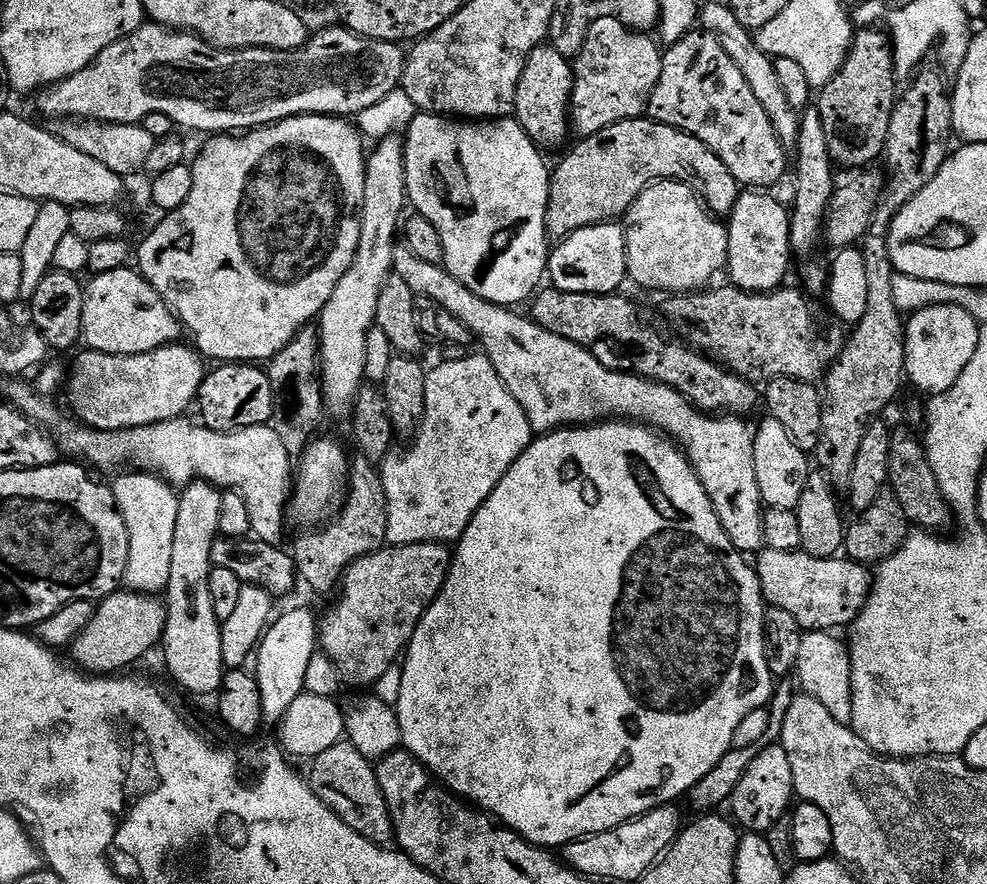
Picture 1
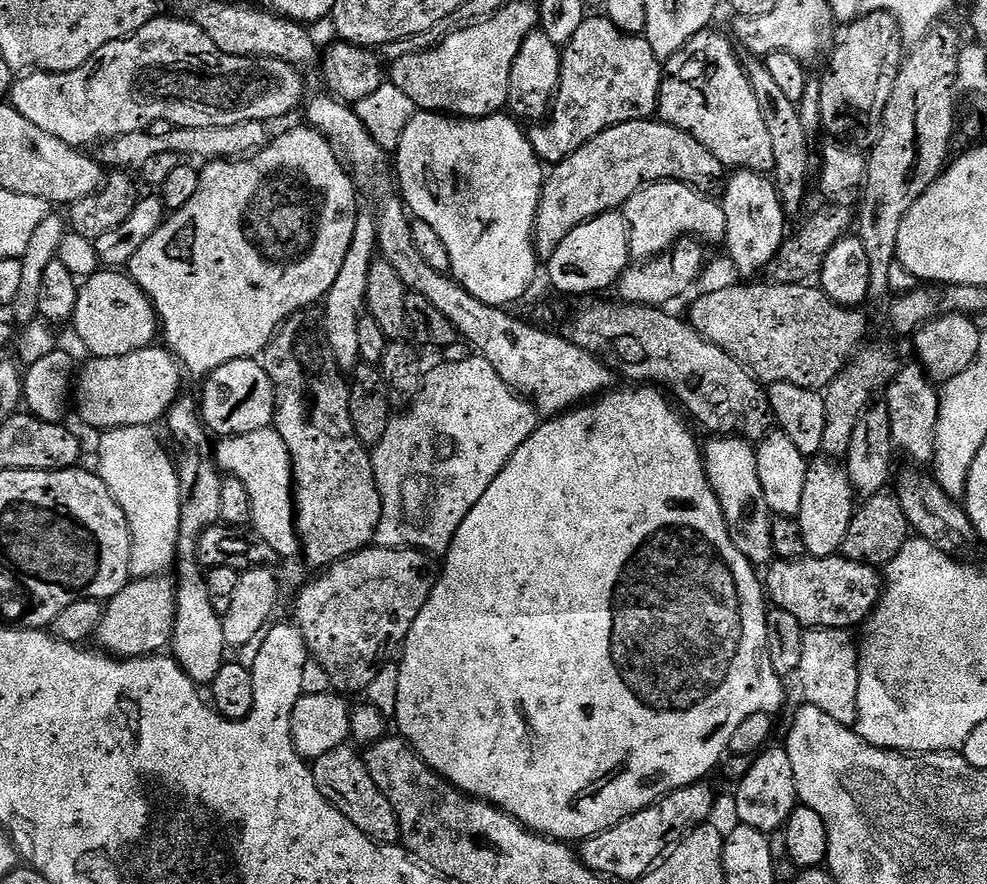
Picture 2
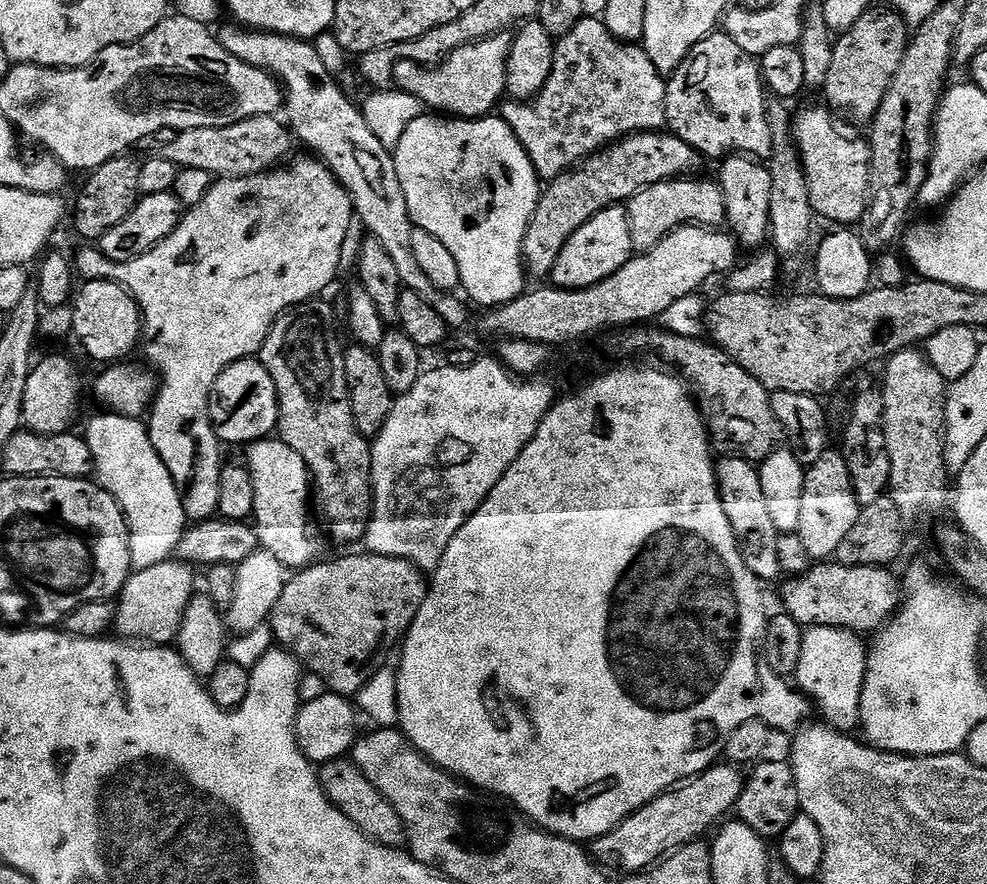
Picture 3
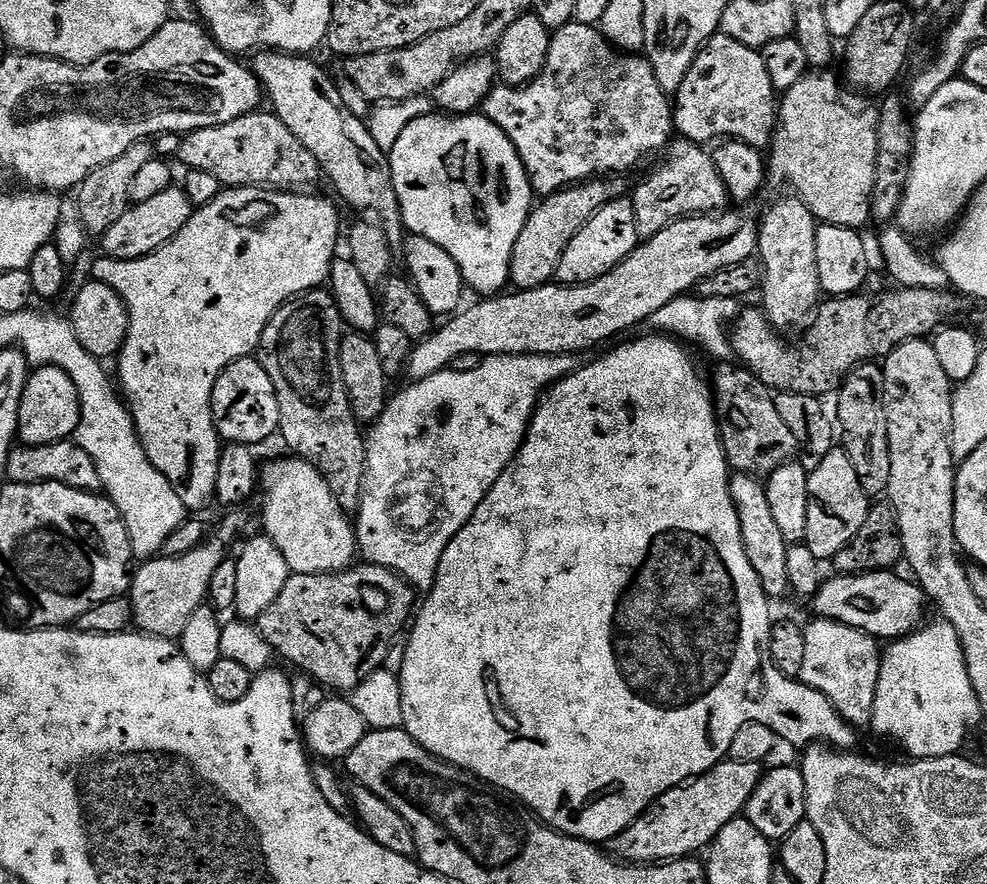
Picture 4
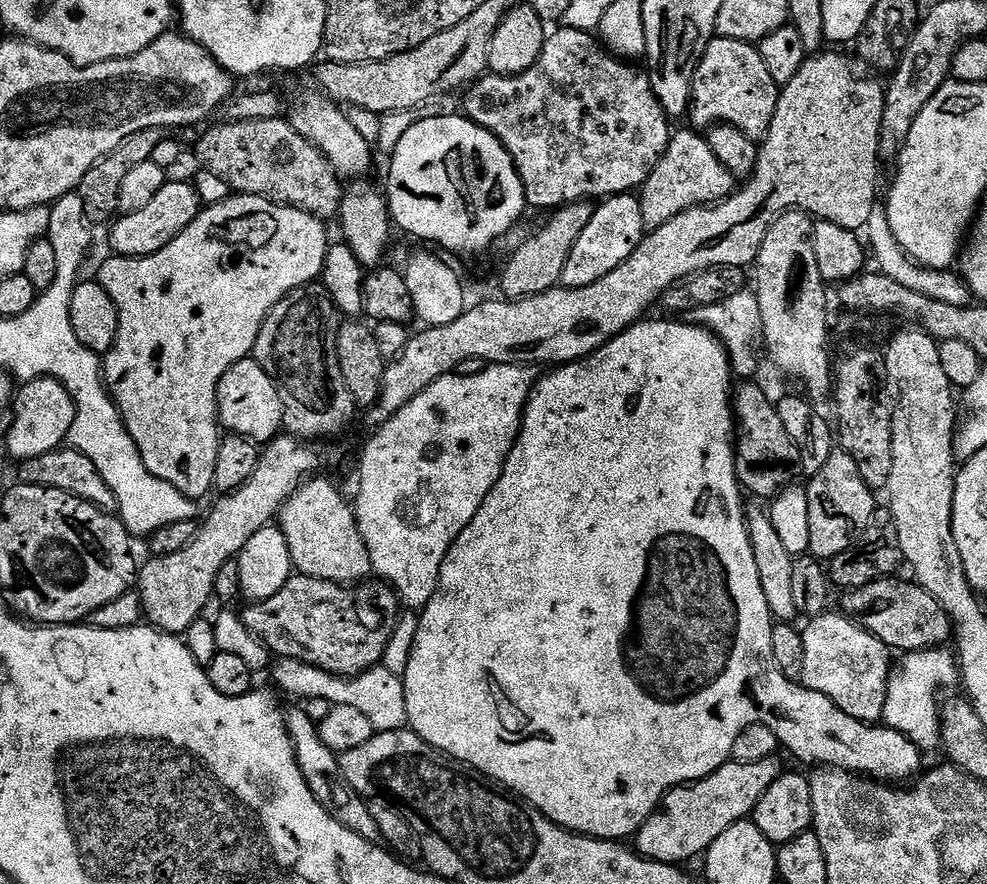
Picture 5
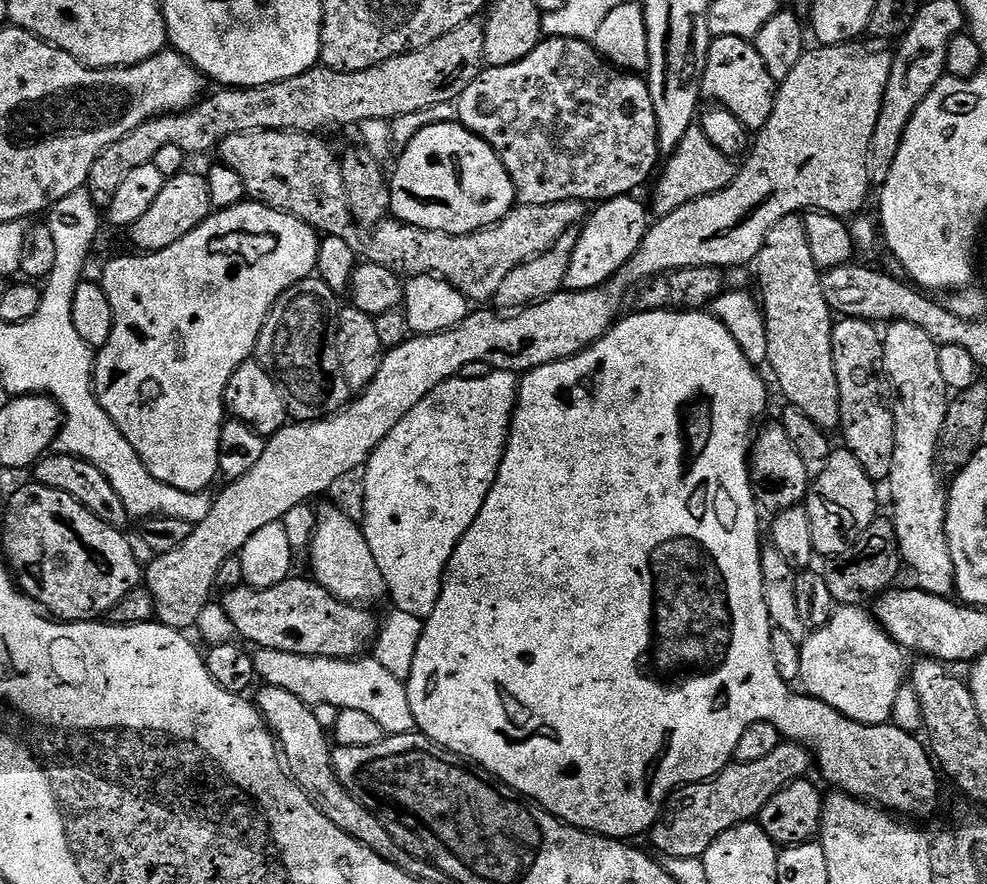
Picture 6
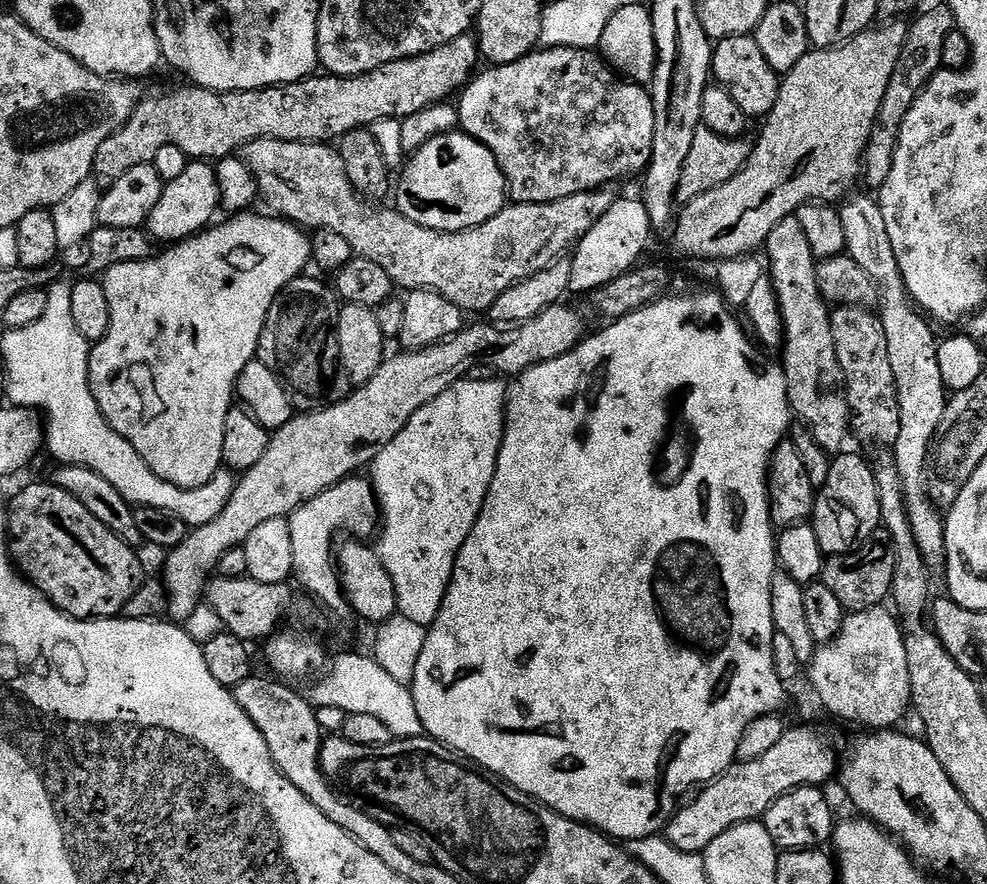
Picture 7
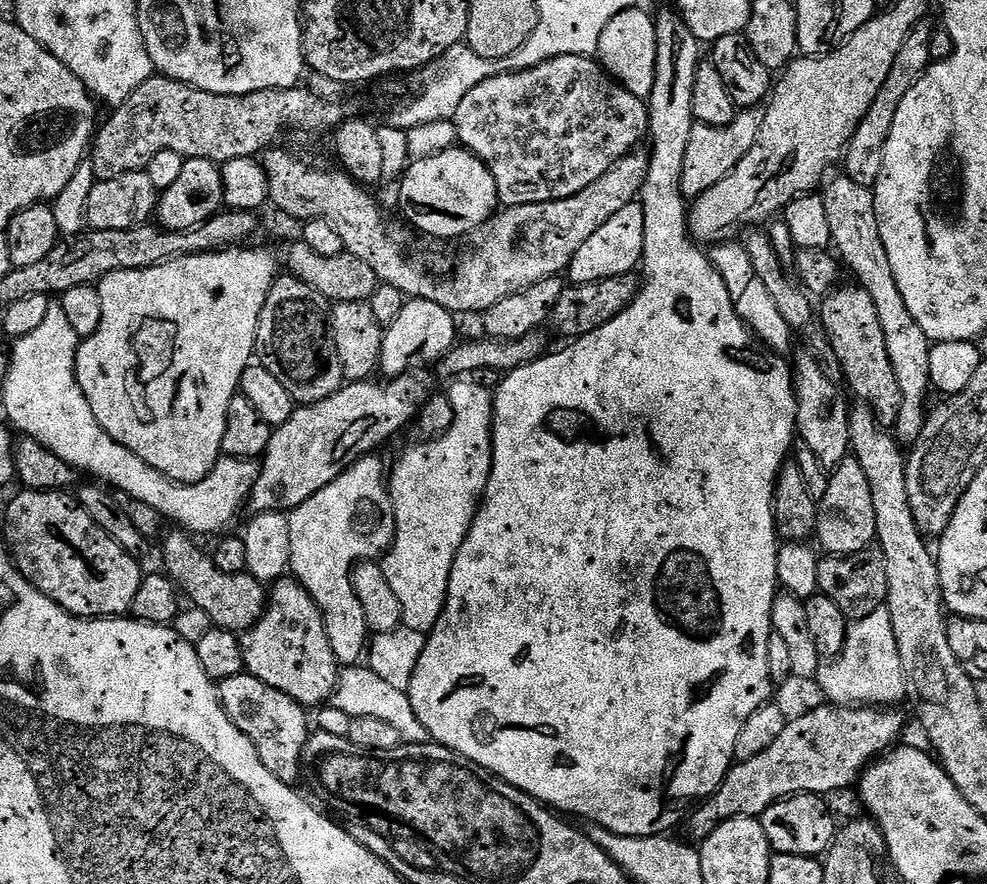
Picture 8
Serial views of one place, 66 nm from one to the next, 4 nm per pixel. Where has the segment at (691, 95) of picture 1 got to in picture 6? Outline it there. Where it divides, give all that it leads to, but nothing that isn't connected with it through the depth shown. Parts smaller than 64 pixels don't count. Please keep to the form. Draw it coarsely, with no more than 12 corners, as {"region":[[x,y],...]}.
{"region":[[717,36],[700,90],[748,129],[766,126],[778,82],[753,41]]}

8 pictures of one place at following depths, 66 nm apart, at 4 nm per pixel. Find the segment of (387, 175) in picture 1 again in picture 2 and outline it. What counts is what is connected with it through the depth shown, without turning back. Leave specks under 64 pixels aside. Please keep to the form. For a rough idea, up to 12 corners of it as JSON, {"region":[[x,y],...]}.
{"region":[[361,211],[342,270],[322,301],[344,370],[361,363],[358,322],[378,259],[375,215]]}

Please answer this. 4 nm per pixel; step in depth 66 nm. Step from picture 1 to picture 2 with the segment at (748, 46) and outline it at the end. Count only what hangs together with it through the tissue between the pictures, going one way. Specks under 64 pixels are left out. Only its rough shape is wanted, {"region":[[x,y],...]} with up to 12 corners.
{"region":[[743,61],[774,145],[784,215],[808,196],[810,137],[767,63]]}

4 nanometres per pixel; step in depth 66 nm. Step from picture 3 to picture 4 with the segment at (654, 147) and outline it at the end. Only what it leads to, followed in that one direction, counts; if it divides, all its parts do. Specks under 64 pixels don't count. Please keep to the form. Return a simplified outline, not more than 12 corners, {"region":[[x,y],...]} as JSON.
{"region":[[620,178],[585,180],[543,197],[528,215],[508,279],[525,292],[553,283],[574,234]]}

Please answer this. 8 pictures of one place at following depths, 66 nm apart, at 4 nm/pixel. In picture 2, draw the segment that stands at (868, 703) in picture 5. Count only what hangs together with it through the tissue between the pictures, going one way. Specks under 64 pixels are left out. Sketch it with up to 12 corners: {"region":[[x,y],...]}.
{"region":[[839,628],[805,631],[803,699],[855,725],[860,654]]}

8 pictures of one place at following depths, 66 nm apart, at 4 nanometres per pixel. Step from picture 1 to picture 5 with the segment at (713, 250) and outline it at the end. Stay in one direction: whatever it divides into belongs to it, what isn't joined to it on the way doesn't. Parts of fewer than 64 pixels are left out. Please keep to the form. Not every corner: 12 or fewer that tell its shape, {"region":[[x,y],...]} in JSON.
{"region":[[699,131],[671,133],[639,189],[645,229],[719,204],[734,177]]}

